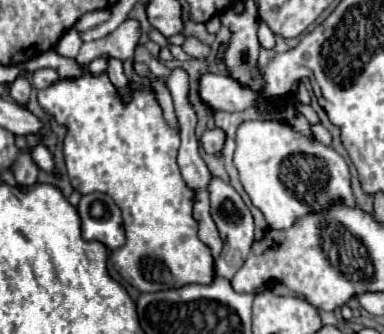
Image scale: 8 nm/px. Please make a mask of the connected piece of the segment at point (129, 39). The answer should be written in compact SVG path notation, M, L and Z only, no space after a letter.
M124 21L114 33L106 35L104 39L84 43L76 61L80 65L90 63L96 57L114 57L120 61L126 61L132 57L138 43L138 23L136 21Z

